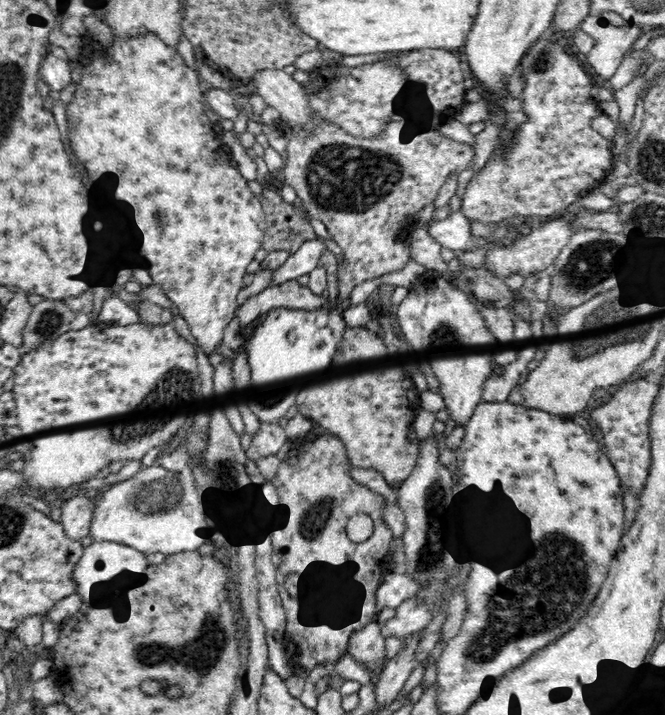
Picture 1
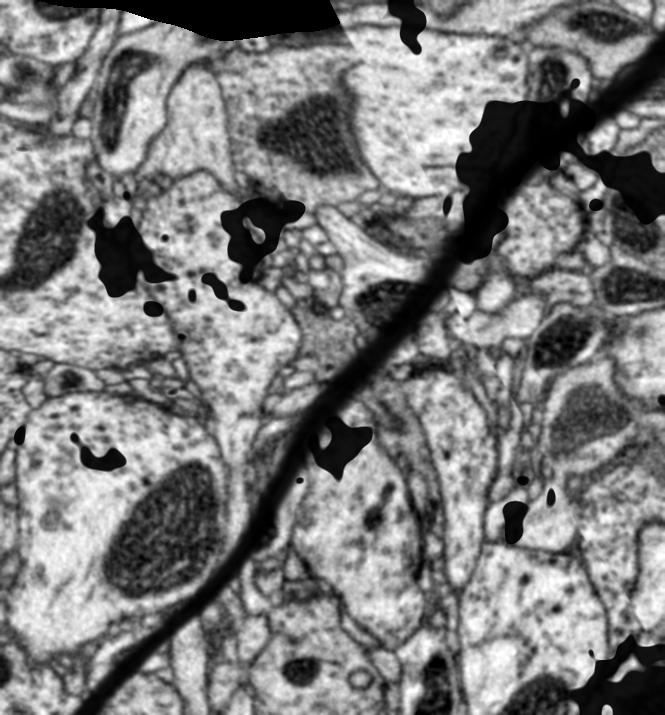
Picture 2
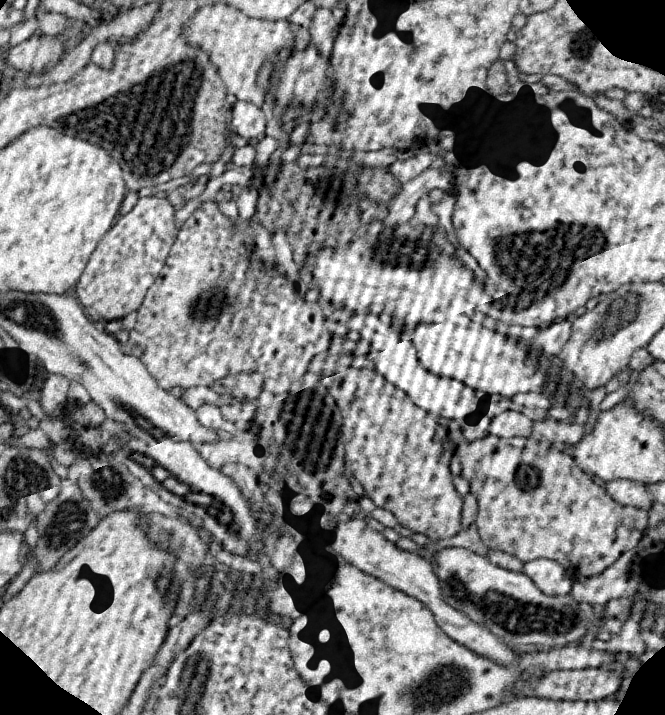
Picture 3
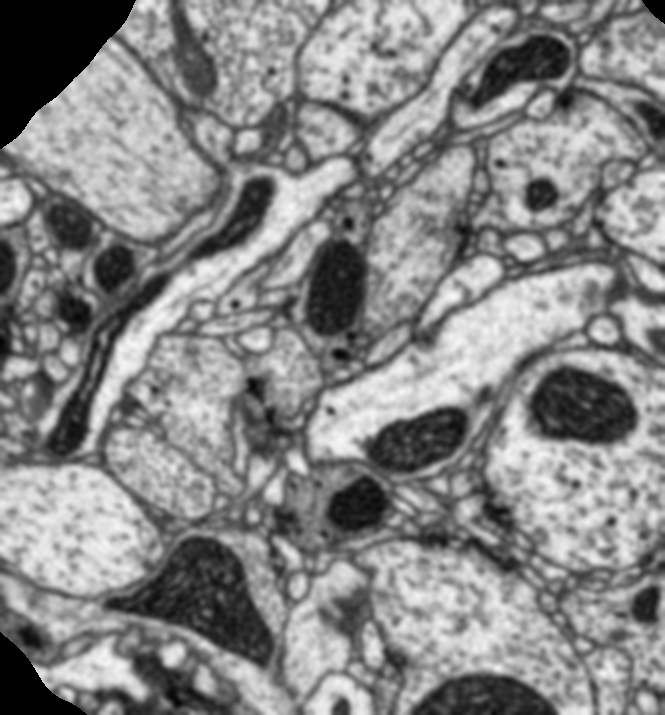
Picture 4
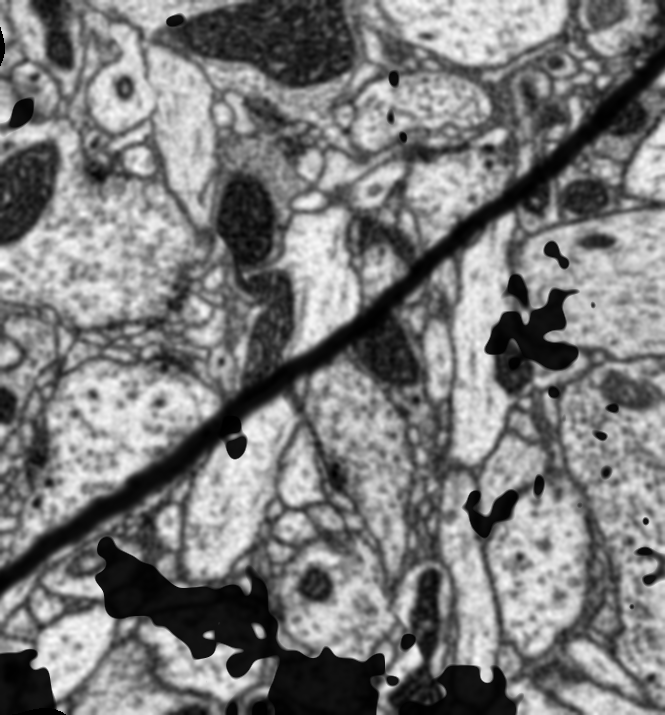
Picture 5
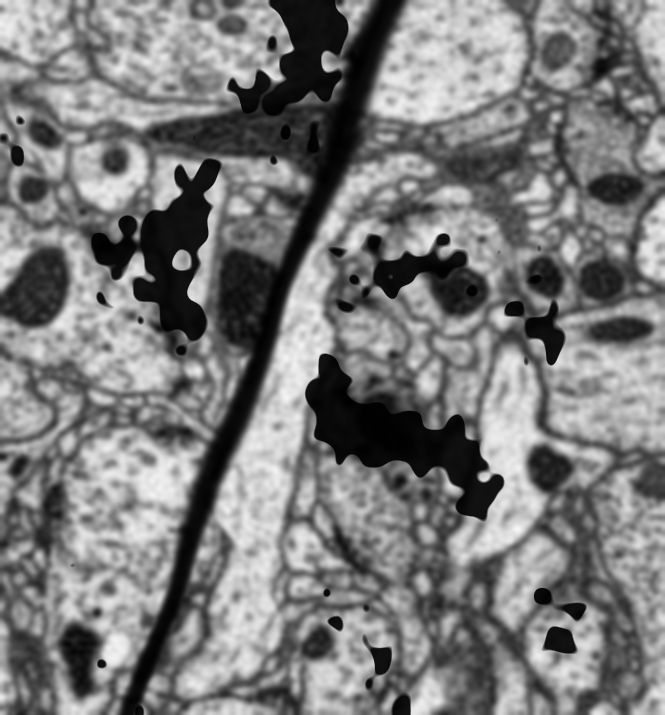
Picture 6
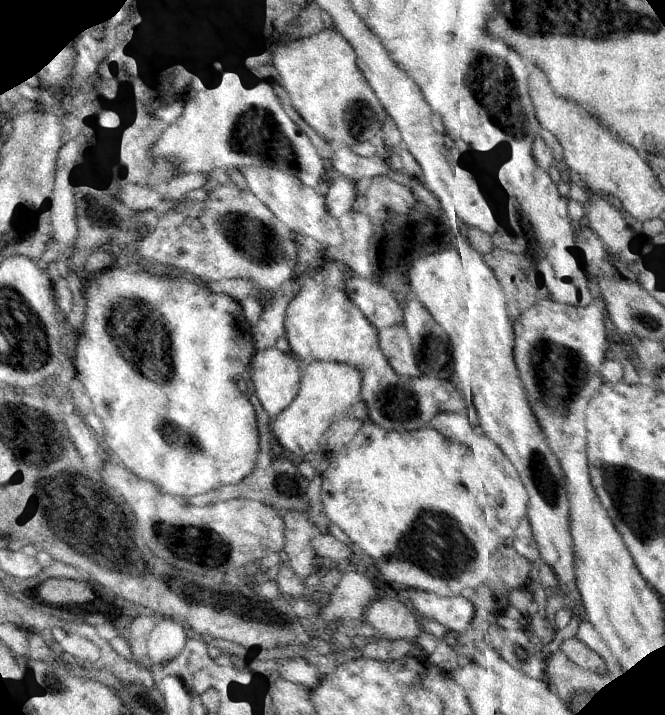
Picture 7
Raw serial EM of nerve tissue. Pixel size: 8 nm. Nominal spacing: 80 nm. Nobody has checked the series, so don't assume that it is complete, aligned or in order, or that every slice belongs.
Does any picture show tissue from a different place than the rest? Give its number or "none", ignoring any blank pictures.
7

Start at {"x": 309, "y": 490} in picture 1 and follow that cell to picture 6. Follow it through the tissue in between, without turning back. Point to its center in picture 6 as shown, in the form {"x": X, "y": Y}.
{"x": 338, "y": 658}

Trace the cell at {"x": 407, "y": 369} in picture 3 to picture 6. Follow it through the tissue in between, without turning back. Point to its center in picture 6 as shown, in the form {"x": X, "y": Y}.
{"x": 305, "y": 551}

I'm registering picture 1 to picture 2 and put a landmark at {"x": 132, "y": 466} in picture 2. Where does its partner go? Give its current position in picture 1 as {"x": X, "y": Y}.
{"x": 118, "y": 389}

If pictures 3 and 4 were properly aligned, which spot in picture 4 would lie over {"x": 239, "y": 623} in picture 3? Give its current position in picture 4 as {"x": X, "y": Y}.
{"x": 243, "y": 106}

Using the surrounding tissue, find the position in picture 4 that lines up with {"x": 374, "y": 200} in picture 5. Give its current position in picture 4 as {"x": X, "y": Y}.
{"x": 251, "y": 431}

